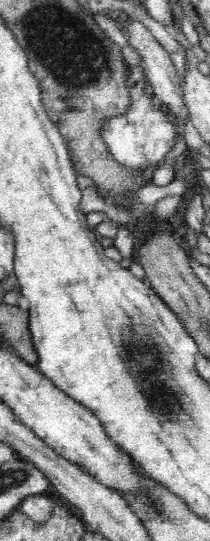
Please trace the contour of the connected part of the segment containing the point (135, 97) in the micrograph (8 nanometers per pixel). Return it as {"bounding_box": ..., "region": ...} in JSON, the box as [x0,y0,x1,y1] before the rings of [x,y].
{"bounding_box":[103,65,176,169],"region":[[[129,65],[131,86],[132,86],[132,106],[125,116],[116,117],[104,126],[103,137],[112,151],[114,158],[126,167],[139,169],[140,167],[159,168],[164,166],[165,156],[172,151],[176,140],[174,122],[171,122],[166,112],[153,102],[154,95],[148,96],[145,92],[146,77],[143,71],[135,66]]]}

